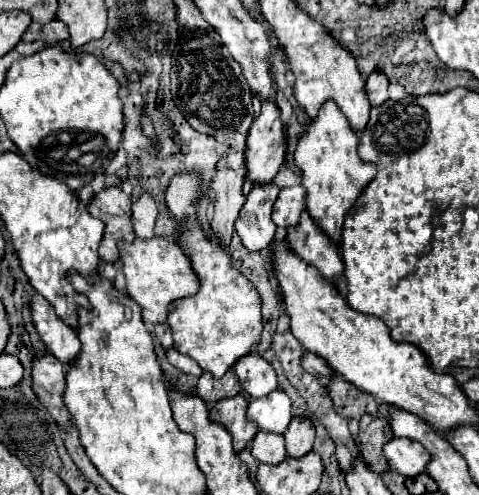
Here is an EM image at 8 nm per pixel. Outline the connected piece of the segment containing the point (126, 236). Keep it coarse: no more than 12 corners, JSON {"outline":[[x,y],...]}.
{"outline":[[102,189],[88,211],[106,223],[100,257],[118,259],[118,241],[134,241],[132,199]]}

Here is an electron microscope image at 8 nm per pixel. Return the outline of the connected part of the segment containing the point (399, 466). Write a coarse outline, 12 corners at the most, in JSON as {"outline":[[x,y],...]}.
{"outline":[[392,439],[384,455],[406,477],[426,471],[430,453],[412,439]]}

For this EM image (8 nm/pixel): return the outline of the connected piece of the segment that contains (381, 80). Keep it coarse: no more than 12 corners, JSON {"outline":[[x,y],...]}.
{"outline":[[374,71],[366,81],[372,107],[388,99],[388,77]]}

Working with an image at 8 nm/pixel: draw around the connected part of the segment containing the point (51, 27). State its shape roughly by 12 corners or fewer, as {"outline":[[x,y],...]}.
{"outline":[[54,19],[42,27],[42,41],[46,45],[70,39],[68,27]]}

